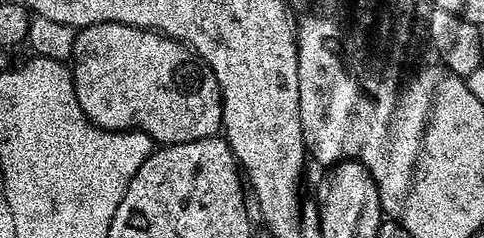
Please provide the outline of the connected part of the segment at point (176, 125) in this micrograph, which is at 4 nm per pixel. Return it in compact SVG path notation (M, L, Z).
M93 24L76 33L69 62L77 100L94 126L103 130L140 130L151 137L152 143L168 146L213 138L220 133L223 97L215 74L190 46L175 38L129 24Z

